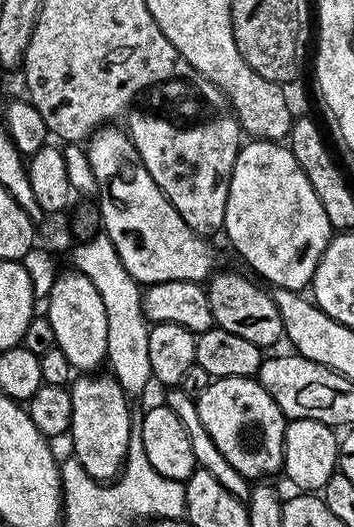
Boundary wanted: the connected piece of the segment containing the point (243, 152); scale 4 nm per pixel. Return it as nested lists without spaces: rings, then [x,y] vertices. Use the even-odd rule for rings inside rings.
[[[255,139],[246,143],[239,147],[232,170],[222,228],[251,273],[259,272],[274,288],[302,292],[311,287],[316,266],[330,244],[328,214],[285,143]]]

